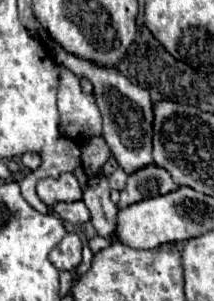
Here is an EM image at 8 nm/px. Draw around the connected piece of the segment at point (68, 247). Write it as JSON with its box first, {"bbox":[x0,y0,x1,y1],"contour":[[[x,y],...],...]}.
{"bbox":[49,234,81,270],"contour":[[[67,234],[49,254],[57,270],[75,270],[81,262],[81,240],[77,234]]]}

